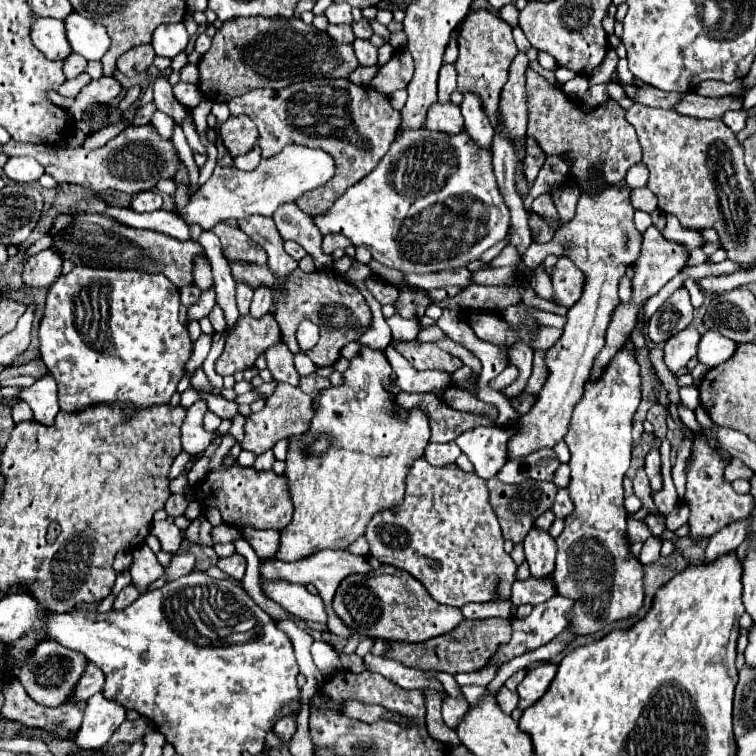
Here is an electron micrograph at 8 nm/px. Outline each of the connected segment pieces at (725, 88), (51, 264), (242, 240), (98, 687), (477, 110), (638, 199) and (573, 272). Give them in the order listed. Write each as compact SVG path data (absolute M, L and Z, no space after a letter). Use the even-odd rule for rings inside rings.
M702 81L694 91L702 97L724 97L724 95L740 95L740 85L742 81L732 81L732 83L722 83L722 81Z
M44 249L30 255L24 265L24 283L30 287L50 287L62 271L62 257L56 249Z
M220 223L212 231L220 237L224 257L228 257L230 261L242 259L242 261L250 261L250 263L258 263L258 265L266 263L264 249L260 245L256 245L242 229L228 225L228 223Z
M88 663L88 669L84 669L84 677L80 677L80 685L76 685L76 691L72 691L72 699L76 701L86 701L88 697L92 697L94 693L102 691L104 687L104 673Z
M464 93L464 101L460 105L460 111L462 111L462 117L464 117L464 125L470 133L470 137L490 149L490 143L492 143L492 125L484 113L484 107L482 107L482 101L480 97L476 97L476 93Z
M644 187L644 189L634 189L632 191L632 205L638 211L652 213L658 207L658 201L656 201L656 195L650 193L648 187Z
M560 257L554 267L552 285L556 291L554 303L572 307L580 299L580 293L584 291L584 275L580 273L580 269L576 269L576 265L568 257Z

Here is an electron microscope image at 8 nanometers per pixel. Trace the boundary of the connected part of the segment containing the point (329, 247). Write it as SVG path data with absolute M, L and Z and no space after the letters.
M330 235L330 237L326 237L324 241L322 241L322 247L324 247L324 253L332 253L337 249L346 249L346 247L350 247L351 241L346 239L346 237L342 237L342 235Z

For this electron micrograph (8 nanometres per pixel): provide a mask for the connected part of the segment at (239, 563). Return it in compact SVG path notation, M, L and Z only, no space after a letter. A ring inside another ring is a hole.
M234 553L232 557L224 557L224 559L218 559L218 569L224 571L226 575L230 575L234 581L240 581L244 577L244 571L246 571L246 559L238 553Z

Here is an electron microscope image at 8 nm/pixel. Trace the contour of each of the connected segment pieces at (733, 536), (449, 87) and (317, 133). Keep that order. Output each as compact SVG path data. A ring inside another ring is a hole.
M742 519L742 521L736 521L734 525L720 529L716 535L712 535L708 541L708 547L704 551L704 563L714 563L720 555L732 553L746 539L748 523L750 521Z
M444 63L438 77L438 101L450 101L450 93L456 89L456 69L454 65Z
M312 79L312 81L292 83L284 89L254 89L252 93L232 99L228 103L228 107L230 107L232 117L248 115L256 123L256 127L260 131L258 145L262 149L264 159L274 157L286 145L292 145L292 143L312 147L312 149L326 149L326 153L332 153L332 157L336 159L336 173L334 173L332 181L328 181L328 185L322 185L320 189L314 189L312 193L306 193L304 197L300 197L300 201L296 201L296 205L304 213L312 213L312 215L328 211L332 207L332 203L350 185L354 185L362 177L366 177L378 165L378 161L384 157L384 153L388 151L388 147L394 141L396 131L400 127L400 113L396 109L392 109L392 105L388 103L388 97L384 93L378 93L370 85L368 87L356 85L350 79Z

